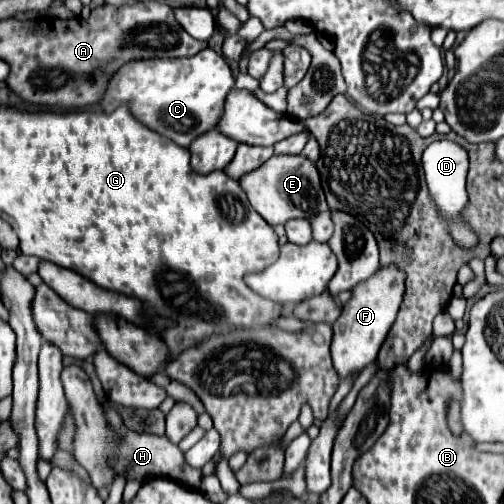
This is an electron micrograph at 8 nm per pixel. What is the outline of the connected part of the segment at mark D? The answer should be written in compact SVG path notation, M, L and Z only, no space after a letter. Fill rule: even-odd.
M437 140L429 144L423 152L423 168L425 168L425 178L427 186L431 192L431 198L435 200L435 206L445 220L449 221L449 228L455 236L458 246L471 249L477 245L477 235L469 226L463 222L461 212L468 202L466 190L466 178L469 168L469 156L463 146L451 140Z

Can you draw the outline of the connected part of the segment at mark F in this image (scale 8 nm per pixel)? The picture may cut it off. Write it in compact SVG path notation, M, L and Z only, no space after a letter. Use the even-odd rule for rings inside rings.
M381 266L371 278L353 286L349 302L343 304L341 316L333 324L335 334L331 344L331 356L333 366L341 378L345 378L353 370L361 372L365 366L375 362L383 338L387 336L387 330L395 322L395 316L403 302L403 290L405 274L397 266Z

